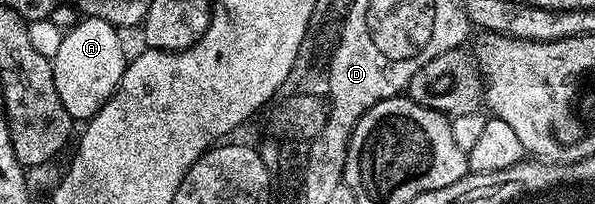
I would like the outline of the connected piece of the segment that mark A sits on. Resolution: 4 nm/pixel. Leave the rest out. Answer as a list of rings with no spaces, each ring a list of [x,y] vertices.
[[[95,16],[79,19],[52,53],[56,91],[74,122],[85,122],[96,115],[118,89],[128,63],[122,40],[113,24]]]

